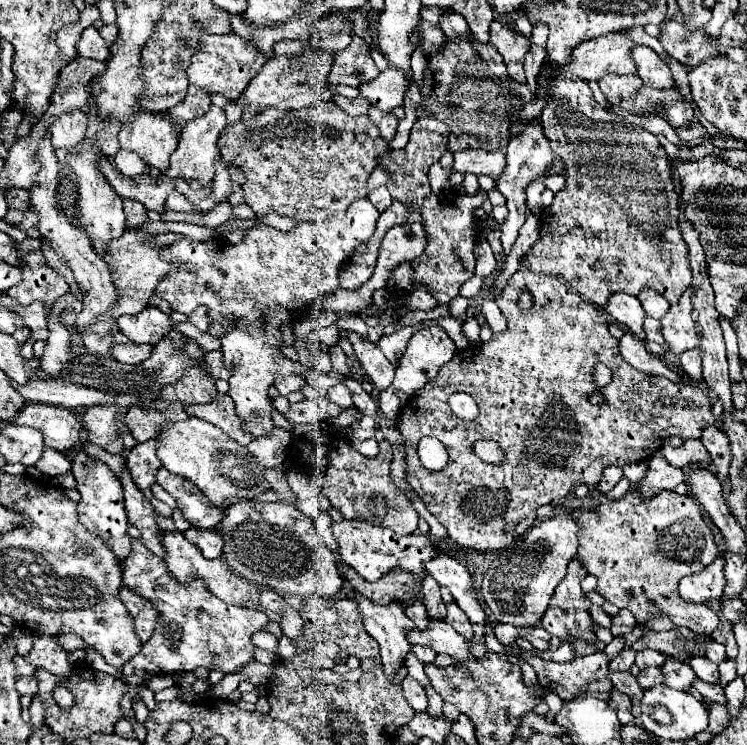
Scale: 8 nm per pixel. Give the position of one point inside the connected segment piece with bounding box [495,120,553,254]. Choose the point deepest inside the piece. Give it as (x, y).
(528, 152)

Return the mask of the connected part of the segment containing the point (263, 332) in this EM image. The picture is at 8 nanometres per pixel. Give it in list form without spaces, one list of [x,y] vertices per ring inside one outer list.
[[[355,200],[347,214],[343,218],[329,218],[321,222],[301,222],[291,232],[281,232],[271,226],[255,226],[245,232],[245,238],[237,244],[229,244],[225,238],[211,238],[207,242],[197,242],[191,238],[181,238],[179,242],[167,246],[163,250],[163,258],[167,262],[181,262],[187,266],[187,270],[177,270],[171,276],[167,276],[157,286],[157,296],[167,300],[175,312],[191,314],[197,306],[205,306],[211,324],[231,322],[225,330],[225,334],[219,338],[221,352],[223,352],[223,364],[233,372],[229,378],[229,396],[235,402],[235,412],[243,424],[243,430],[249,432],[253,438],[265,438],[273,430],[271,412],[275,410],[269,398],[269,386],[273,384],[273,378],[279,374],[303,374],[307,368],[299,362],[289,360],[283,354],[283,338],[281,328],[291,326],[297,318],[301,318],[301,312],[307,312],[309,306],[313,306],[317,300],[321,300],[325,294],[335,292],[339,288],[339,268],[341,264],[351,256],[351,252],[359,246],[367,246],[375,222],[379,218],[379,210],[367,200]]]

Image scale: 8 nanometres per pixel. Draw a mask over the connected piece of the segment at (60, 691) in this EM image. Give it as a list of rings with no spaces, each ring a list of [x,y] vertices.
[[[57,686],[57,688],[53,690],[53,698],[55,698],[55,702],[57,702],[61,708],[71,708],[71,706],[73,706],[73,694],[71,694],[71,690],[67,690],[65,686]]]

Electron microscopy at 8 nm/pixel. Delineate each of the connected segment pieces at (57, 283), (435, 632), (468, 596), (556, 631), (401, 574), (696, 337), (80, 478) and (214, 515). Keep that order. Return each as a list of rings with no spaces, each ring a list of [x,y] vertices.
[[[27,238],[19,244],[19,250],[27,266],[23,268],[23,282],[7,290],[9,296],[13,296],[23,306],[31,304],[33,300],[41,300],[45,306],[51,306],[55,300],[69,292],[65,278],[47,264],[41,252],[41,240]]]
[[[431,622],[425,632],[413,630],[407,638],[411,644],[421,644],[433,648],[437,654],[447,654],[449,658],[453,658],[455,666],[473,660],[469,652],[469,642],[461,634],[457,634],[451,626],[447,626],[447,622]]]
[[[439,556],[439,558],[429,560],[425,568],[441,586],[449,588],[449,592],[453,594],[459,608],[471,620],[473,630],[477,630],[473,640],[481,642],[483,630],[487,630],[487,622],[485,622],[487,614],[471,590],[471,572],[467,570],[467,566],[459,564],[457,560],[449,558],[449,556]]]
[[[573,560],[567,570],[567,576],[555,588],[549,608],[543,614],[543,628],[551,636],[559,638],[575,636],[591,644],[597,640],[593,632],[595,624],[589,614],[591,600],[579,590],[579,584],[587,574],[587,570],[577,560]]]
[[[343,566],[341,572],[359,594],[363,594],[375,604],[387,606],[391,602],[399,602],[403,608],[409,608],[411,604],[421,600],[421,590],[419,590],[421,582],[411,572],[391,570],[377,582],[367,582],[349,566]]]
[[[689,286],[681,300],[669,308],[669,312],[661,318],[663,336],[667,344],[671,346],[673,354],[681,354],[689,348],[697,348],[701,344],[701,334],[695,328],[695,320],[691,318],[691,300],[693,300],[693,288]]]
[[[81,446],[73,450],[71,474],[77,480],[77,490],[81,494],[79,502],[79,522],[83,526],[105,540],[105,544],[117,554],[119,560],[125,560],[131,550],[131,538],[127,534],[127,514],[123,510],[123,488],[121,482],[111,474],[111,470],[97,458],[89,456]]]
[[[159,468],[157,482],[177,500],[179,510],[183,512],[183,518],[195,526],[195,528],[215,528],[223,520],[223,512],[213,506],[197,486],[187,482],[185,478],[179,478],[175,474],[169,474],[169,470]]]

